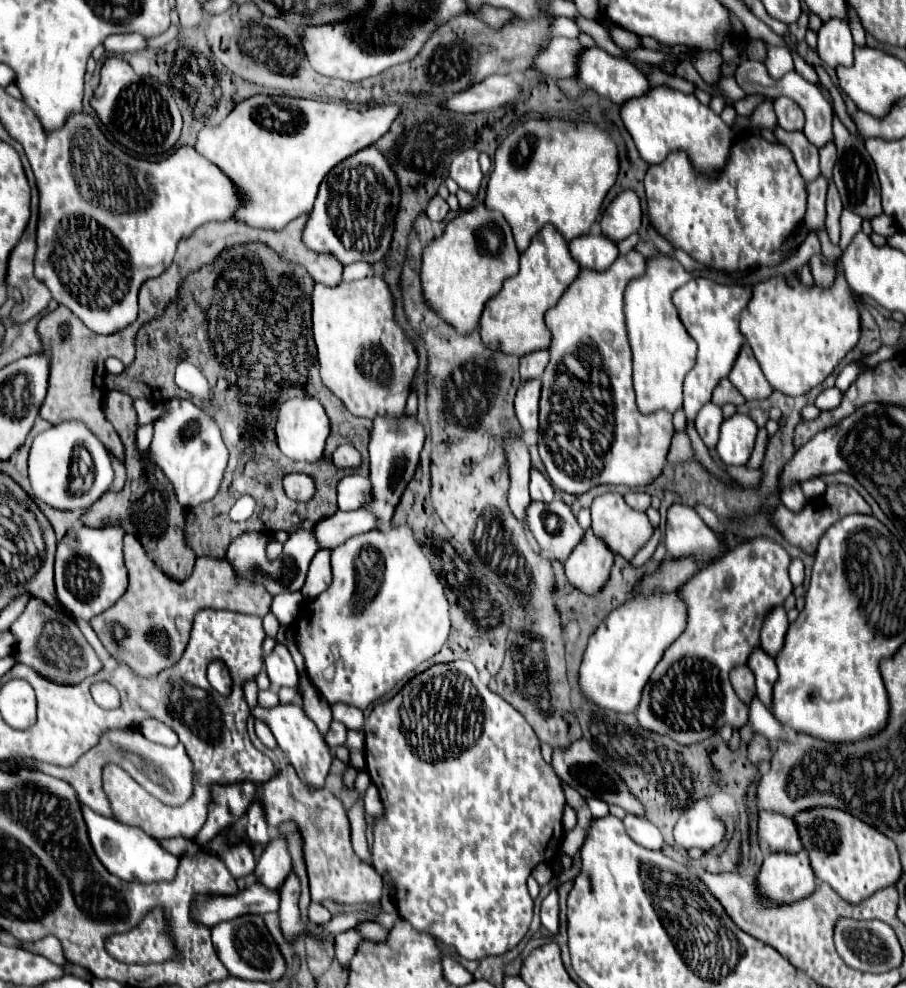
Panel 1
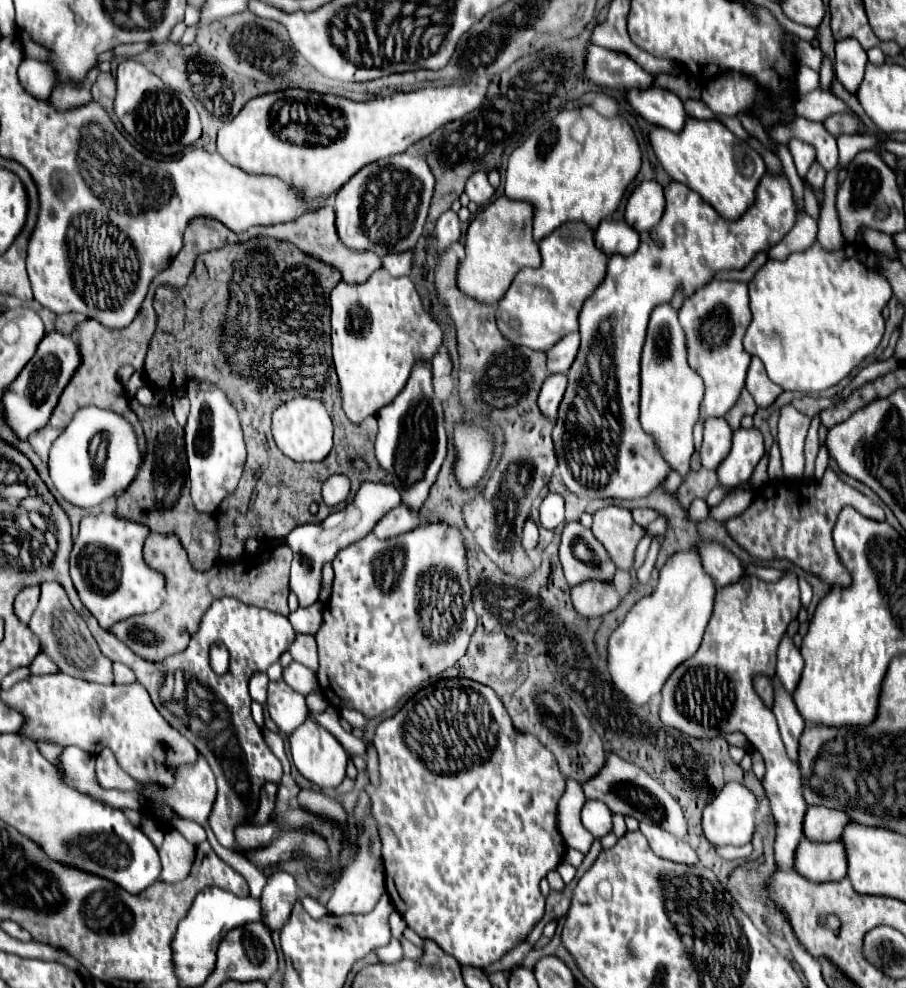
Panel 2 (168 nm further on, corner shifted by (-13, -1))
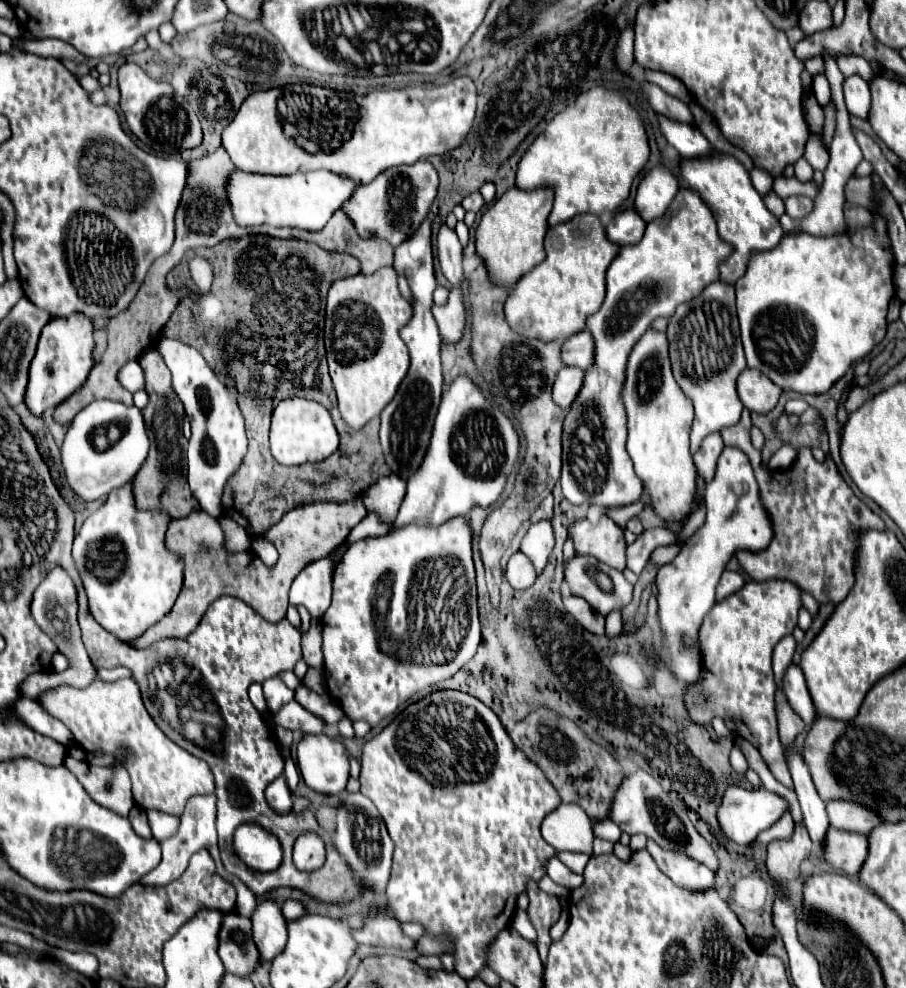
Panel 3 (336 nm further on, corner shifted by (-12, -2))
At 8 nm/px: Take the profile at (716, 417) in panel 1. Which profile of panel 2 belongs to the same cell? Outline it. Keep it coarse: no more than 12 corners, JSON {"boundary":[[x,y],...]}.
{"boundary":[[724,417],[704,421],[702,465],[716,469],[732,447]]}

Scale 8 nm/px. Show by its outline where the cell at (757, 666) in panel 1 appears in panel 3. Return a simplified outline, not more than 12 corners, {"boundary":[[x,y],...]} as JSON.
{"boundary":[[789,758],[807,832],[821,852],[829,818],[805,762]]}

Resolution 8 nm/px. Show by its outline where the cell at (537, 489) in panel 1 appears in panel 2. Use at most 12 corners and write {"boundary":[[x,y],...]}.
{"boundary":[[548,493],[540,505],[540,525],[564,523],[564,497]]}

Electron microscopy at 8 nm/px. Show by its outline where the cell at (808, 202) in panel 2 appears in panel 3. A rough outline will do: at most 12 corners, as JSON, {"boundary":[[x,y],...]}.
{"boundary":[[805,158],[795,162],[795,178],[809,182],[813,168]]}

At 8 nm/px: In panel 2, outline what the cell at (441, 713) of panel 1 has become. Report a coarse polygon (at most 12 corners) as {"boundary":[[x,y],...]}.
{"boundary":[[472,679],[378,725],[386,891],[486,969],[566,853],[554,755]]}

